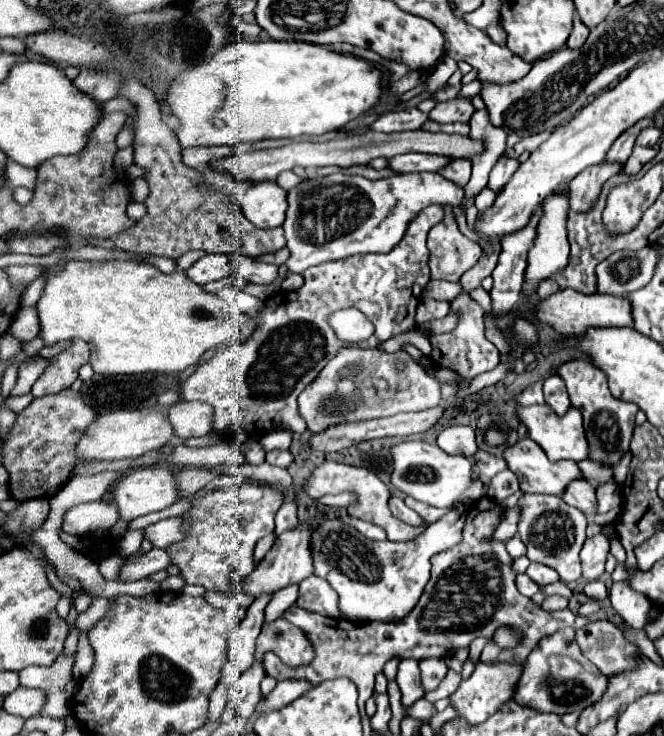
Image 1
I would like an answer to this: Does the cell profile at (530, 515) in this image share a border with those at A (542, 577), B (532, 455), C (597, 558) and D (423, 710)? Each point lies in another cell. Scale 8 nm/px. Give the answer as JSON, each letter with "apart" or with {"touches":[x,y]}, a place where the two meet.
{"A":{"touches":[548,566]},"B":{"touches":[542,493]},"C":{"touches":[580,559]},"D":"apart"}

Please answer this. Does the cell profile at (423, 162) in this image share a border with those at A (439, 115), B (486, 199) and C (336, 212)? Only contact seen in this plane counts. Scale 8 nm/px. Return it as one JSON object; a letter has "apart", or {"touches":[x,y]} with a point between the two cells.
{"A":"apart","B":"apart","C":{"touches":[415,171]}}

